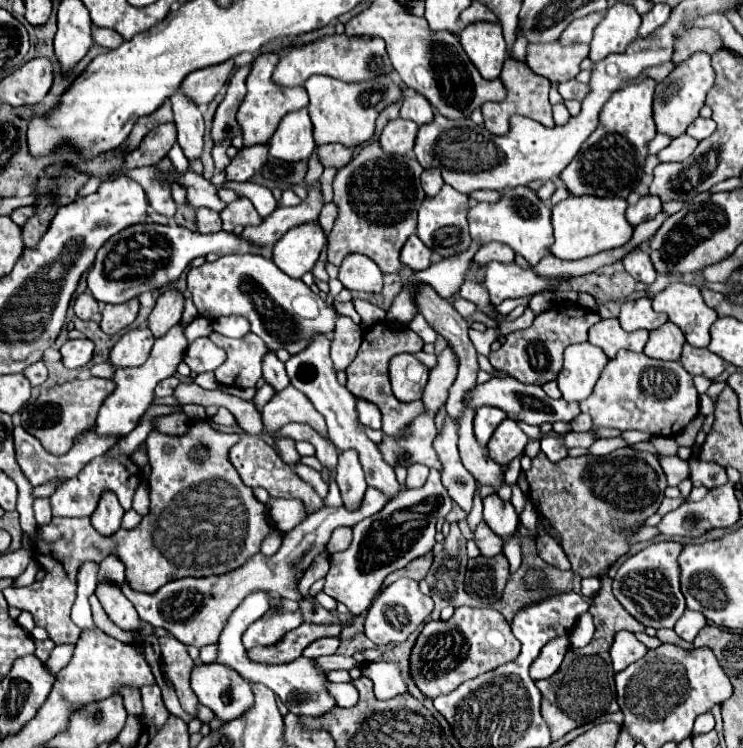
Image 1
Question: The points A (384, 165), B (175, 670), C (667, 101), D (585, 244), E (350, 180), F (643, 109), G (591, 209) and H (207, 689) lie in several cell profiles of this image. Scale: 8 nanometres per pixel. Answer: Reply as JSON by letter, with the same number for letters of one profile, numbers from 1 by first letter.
{"A":1,"B":2,"C":3,"D":4,"E":1,"F":5,"G":4,"H":6}

